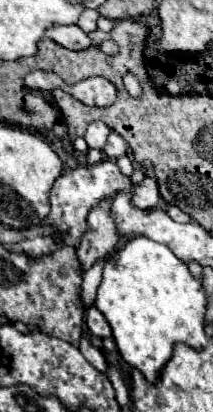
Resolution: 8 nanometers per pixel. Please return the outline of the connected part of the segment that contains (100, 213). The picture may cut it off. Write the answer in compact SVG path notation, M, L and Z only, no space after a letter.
M103 200L89 214L89 232L85 232L81 246L77 248L77 260L81 270L89 270L95 262L107 258L117 244L119 236L115 232L113 218L109 216L109 200Z

